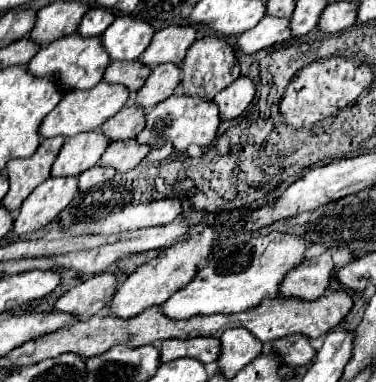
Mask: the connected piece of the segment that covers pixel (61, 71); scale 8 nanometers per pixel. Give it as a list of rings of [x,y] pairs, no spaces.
[[[69,34],[65,38],[59,38],[55,42],[51,42],[49,46],[41,46],[41,50],[37,52],[37,56],[33,56],[33,60],[27,64],[27,72],[35,78],[55,78],[57,84],[65,90],[89,90],[95,84],[101,82],[103,70],[109,66],[109,56],[101,46],[101,38],[81,38],[79,34]]]

